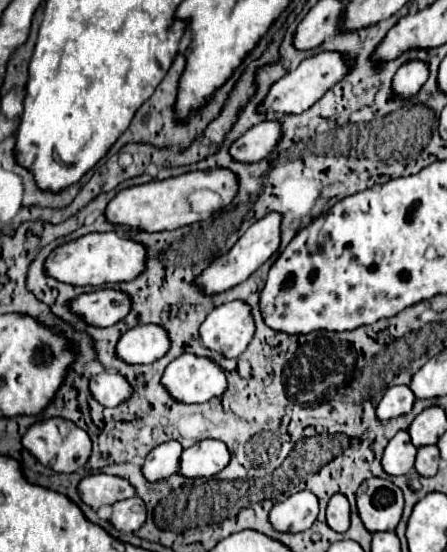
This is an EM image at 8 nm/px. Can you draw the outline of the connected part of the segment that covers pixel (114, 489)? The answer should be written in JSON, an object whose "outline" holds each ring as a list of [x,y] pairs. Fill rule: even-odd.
{"outline":[[[97,473],[97,475],[85,477],[79,483],[79,493],[83,503],[87,503],[93,509],[99,509],[101,505],[113,505],[117,501],[133,497],[135,487],[123,477]]]}

